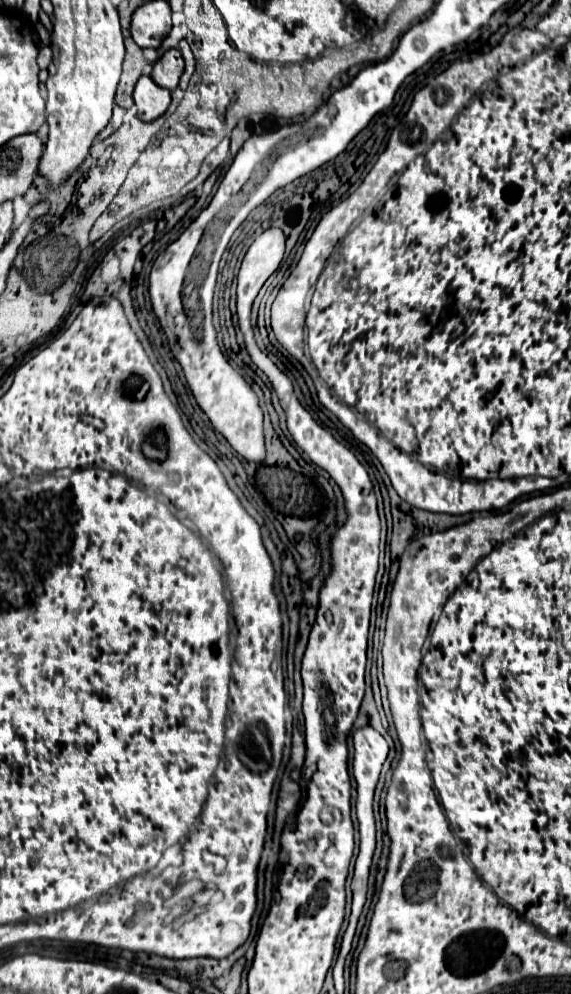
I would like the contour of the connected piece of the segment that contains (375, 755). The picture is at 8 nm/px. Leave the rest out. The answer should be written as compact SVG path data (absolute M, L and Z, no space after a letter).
M365 727L365 729L357 729L353 733L353 743L355 743L355 761L353 761L353 775L357 779L357 805L355 805L355 811L357 811L357 821L359 821L359 833L361 833L361 843L359 843L359 855L357 855L357 861L355 861L355 875L353 875L353 881L351 881L351 891L353 891L353 909L351 909L351 917L349 917L349 927L343 935L343 943L341 943L341 949L339 949L339 957L337 957L337 965L335 965L335 975L333 977L343 977L343 963L345 963L348 954L352 948L353 937L355 937L355 929L357 929L357 921L359 921L359 915L363 911L363 905L365 905L365 899L367 899L367 881L369 881L369 869L371 869L371 863L373 863L373 853L375 853L375 847L377 847L377 839L375 839L375 817L373 817L373 791L375 791L375 785L379 781L379 773L381 773L381 767L387 759L387 753L389 753L389 745L387 741L383 739L381 733L377 733L375 729L371 727Z

